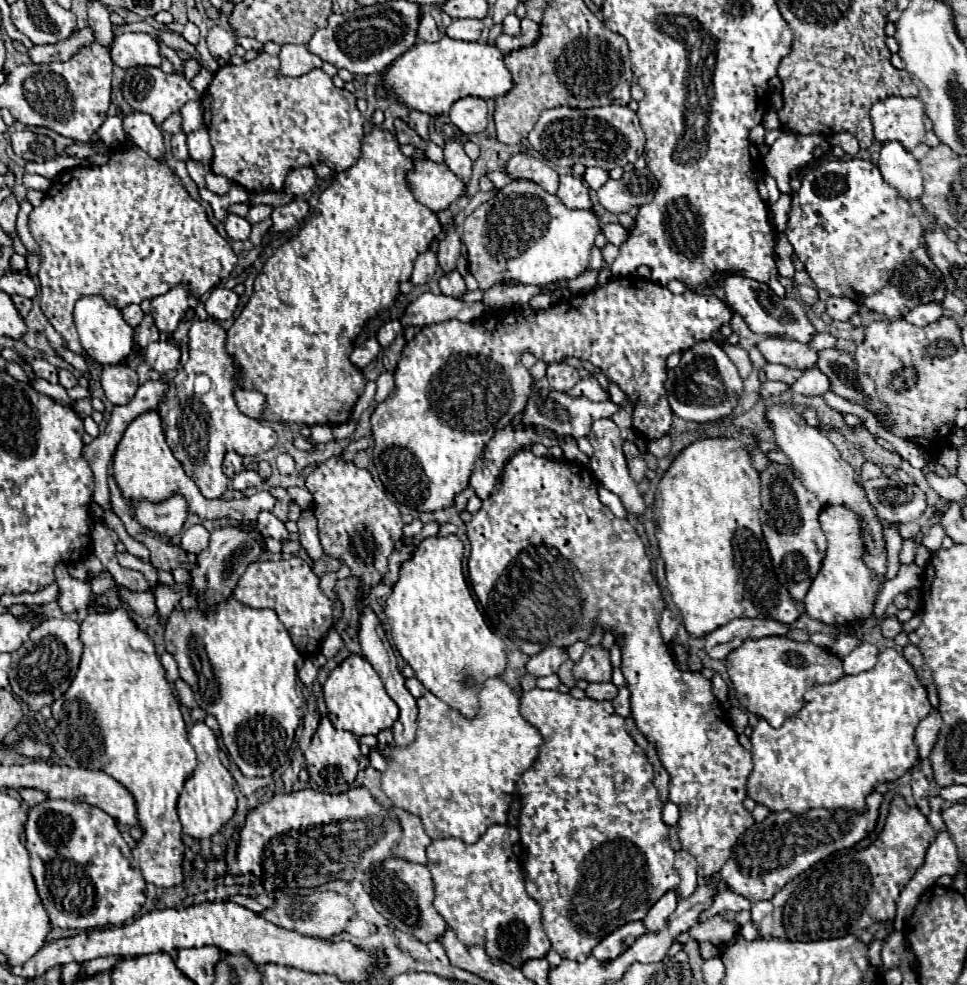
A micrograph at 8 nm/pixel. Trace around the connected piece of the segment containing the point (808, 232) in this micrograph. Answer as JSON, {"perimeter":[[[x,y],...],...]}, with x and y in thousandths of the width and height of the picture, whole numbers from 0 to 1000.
{"perimeter":[[[862,161],[862,163],[854,163],[854,165],[844,165],[840,170],[842,172],[831,178],[827,194],[819,198],[819,214],[817,214],[817,222],[815,222],[815,230],[813,230],[813,239],[815,239],[815,243],[817,243],[817,247],[819,247],[821,255],[823,255],[823,261],[834,269],[834,275],[838,277],[840,285],[844,287],[844,291],[854,295],[854,297],[858,297],[858,299],[862,299],[862,302],[865,299],[873,299],[873,302],[889,304],[891,299],[900,299],[900,297],[910,295],[918,287],[922,275],[929,273],[931,269],[935,269],[935,265],[943,259],[943,255],[949,253],[956,247],[956,235],[951,230],[951,224],[943,216],[941,206],[937,202],[933,202],[925,190],[914,186],[908,170],[902,168],[900,163],[893,163],[893,161]]]}

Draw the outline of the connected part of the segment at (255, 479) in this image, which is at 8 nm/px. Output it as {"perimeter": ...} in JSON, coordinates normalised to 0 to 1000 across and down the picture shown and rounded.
{"perimeter":[[[254,476],[238,484],[238,492],[240,492],[242,496],[246,496],[246,498],[252,498],[254,494],[267,494],[267,492],[271,492],[271,490],[273,490],[273,488],[271,488],[271,484],[269,484],[265,478],[254,478]]]}

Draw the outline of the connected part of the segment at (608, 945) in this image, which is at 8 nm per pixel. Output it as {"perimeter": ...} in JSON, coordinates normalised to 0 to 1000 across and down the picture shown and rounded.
{"perimeter":[[[664,935],[647,937],[647,939],[643,939],[641,943],[637,943],[633,949],[629,949],[627,953],[623,953],[623,955],[614,961],[612,970],[614,970],[616,974],[620,974],[620,978],[625,978],[625,976],[629,976],[629,974],[637,974],[639,970],[643,970],[643,968],[645,968],[662,949],[666,949],[666,947],[668,947],[668,941],[666,941]]]}

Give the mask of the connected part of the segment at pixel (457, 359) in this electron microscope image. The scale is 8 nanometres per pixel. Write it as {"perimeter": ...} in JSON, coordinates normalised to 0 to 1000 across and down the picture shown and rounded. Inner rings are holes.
{"perimeter":[[[643,281],[643,283],[631,283],[629,289],[614,293],[602,302],[594,302],[583,308],[577,308],[565,316],[556,316],[552,322],[542,322],[542,320],[532,320],[532,326],[525,326],[525,318],[513,318],[501,326],[490,326],[490,328],[478,328],[472,324],[459,326],[459,328],[451,328],[438,332],[426,346],[420,348],[418,352],[418,366],[412,369],[410,377],[407,377],[407,385],[410,385],[410,395],[401,401],[399,407],[391,409],[387,419],[385,419],[385,444],[387,444],[387,472],[391,476],[391,484],[397,490],[397,494],[407,503],[410,509],[416,509],[414,513],[426,515],[430,519],[453,519],[453,517],[463,517],[469,513],[469,505],[474,501],[478,501],[484,494],[484,486],[490,478],[490,470],[494,468],[494,464],[498,462],[498,456],[503,454],[503,450],[511,444],[513,438],[517,438],[519,434],[527,431],[529,423],[534,419],[540,419],[540,415],[544,413],[544,405],[550,397],[550,381],[548,377],[542,375],[542,371],[538,369],[538,360],[542,356],[548,356],[550,360],[554,360],[554,364],[560,364],[565,369],[571,366],[581,366],[585,360],[598,362],[598,364],[606,364],[610,366],[614,373],[620,373],[625,377],[625,381],[629,383],[629,387],[635,387],[641,391],[641,395],[656,407],[656,436],[660,436],[666,444],[674,446],[683,446],[685,442],[689,442],[693,438],[695,431],[695,415],[691,411],[691,401],[687,395],[687,387],[689,387],[689,364],[693,358],[705,356],[716,352],[716,348],[724,348],[724,344],[734,344],[747,330],[753,330],[757,324],[757,314],[745,306],[740,299],[736,297],[722,297],[716,293],[709,293],[703,299],[693,297],[689,291],[668,285],[668,283],[660,283],[660,281]]]}

